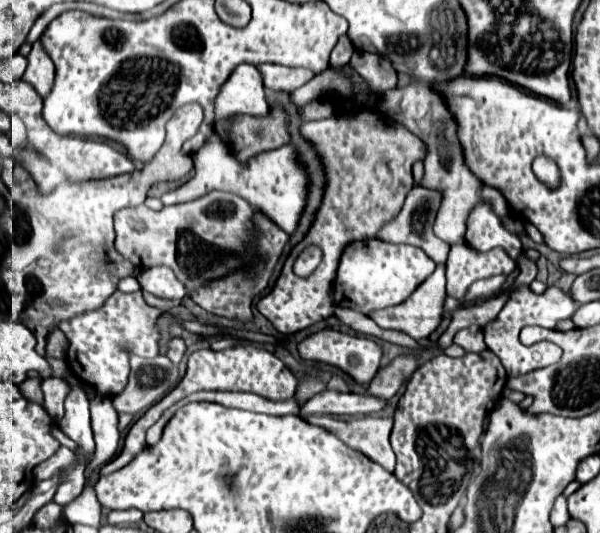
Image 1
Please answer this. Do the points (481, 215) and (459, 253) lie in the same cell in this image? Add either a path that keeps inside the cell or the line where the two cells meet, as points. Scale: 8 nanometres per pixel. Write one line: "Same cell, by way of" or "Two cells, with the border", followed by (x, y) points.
Two cells, with the border (466, 243), (473, 249), (482, 252), (487, 252), (491, 249), (502, 247), (505, 251), (507, 251), (507, 253), (512, 257), (513, 260), (516, 260)

